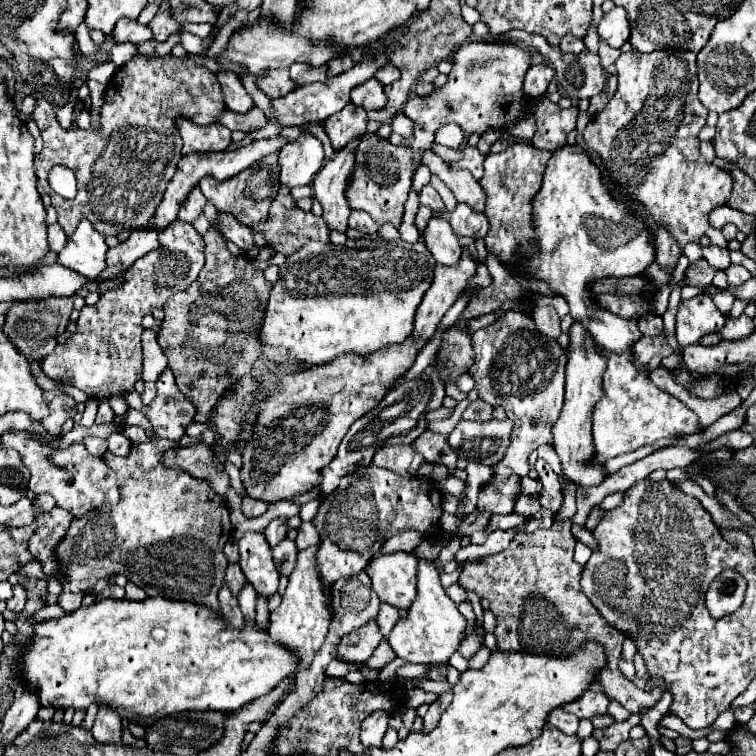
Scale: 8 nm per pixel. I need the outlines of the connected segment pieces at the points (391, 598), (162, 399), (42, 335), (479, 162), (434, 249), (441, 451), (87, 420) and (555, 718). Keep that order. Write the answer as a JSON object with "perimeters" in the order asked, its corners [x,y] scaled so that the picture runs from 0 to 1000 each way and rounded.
{"perimeters":[[[[541,730],[501,733],[496,735],[483,757],[491,765],[491,775],[504,791],[528,807],[538,807],[541,796],[549,791],[552,738]]],[[[221,487],[208,503],[208,524],[189,542],[210,579],[234,585],[242,579],[247,561],[255,558],[255,534],[234,516],[226,489]]],[[[60,394],[54,399],[17,399],[7,415],[4,442],[17,452],[22,463],[38,476],[54,479],[75,458],[75,444],[86,439],[91,415],[97,410],[97,394]]],[[[615,193],[612,196],[612,212],[599,214],[597,222],[599,225],[620,225],[626,230],[626,235],[636,238],[639,235],[639,212],[642,212],[642,206],[631,196]]],[[[575,286],[567,291],[562,304],[562,325],[567,328],[573,341],[586,352],[597,352],[610,341],[607,315],[597,304],[594,294],[586,288]]],[[[562,569],[552,585],[546,585],[549,595],[560,601],[560,606],[570,614],[586,614],[594,619],[594,624],[604,616],[604,601],[599,601],[599,593],[591,585],[591,577],[575,574],[570,569]]],[[[119,528],[114,536],[104,561],[108,565],[120,565],[126,560],[127,548],[130,544],[131,532],[124,528]]],[[[742,937],[731,939],[724,952],[726,952],[726,958],[731,958],[745,971],[761,971],[763,960],[766,960],[766,950],[758,947],[758,944],[753,944],[753,942],[747,942],[747,939],[742,939]]]]}

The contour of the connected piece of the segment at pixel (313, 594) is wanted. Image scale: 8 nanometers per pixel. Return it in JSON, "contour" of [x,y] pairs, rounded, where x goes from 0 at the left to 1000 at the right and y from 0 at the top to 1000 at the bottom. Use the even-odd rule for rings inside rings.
{"contour":[[[421,721],[410,722],[396,728],[390,754],[381,763],[381,772],[377,784],[373,788],[373,796],[369,804],[361,807],[358,812],[358,825],[356,825],[356,839],[361,847],[377,852],[388,862],[398,868],[398,884],[406,884],[409,876],[414,873],[414,865],[425,857],[435,825],[438,825],[438,810],[435,810],[435,791],[430,788],[430,780],[426,780],[425,759],[419,751]]]}

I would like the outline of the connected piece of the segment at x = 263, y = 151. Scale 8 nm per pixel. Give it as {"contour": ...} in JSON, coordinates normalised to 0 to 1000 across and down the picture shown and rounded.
{"contour":[[[361,180],[361,183],[353,183],[353,185],[335,185],[332,190],[327,190],[327,193],[321,193],[321,196],[313,196],[313,198],[308,198],[308,201],[295,198],[295,201],[282,201],[282,204],[250,204],[250,206],[242,206],[242,209],[237,212],[237,217],[234,217],[234,230],[231,230],[231,233],[226,235],[226,241],[221,243],[218,257],[216,257],[216,265],[213,265],[213,270],[205,275],[205,283],[202,283],[202,288],[197,291],[197,296],[194,296],[192,302],[200,302],[200,304],[218,304],[226,294],[231,294],[231,291],[234,291],[234,280],[237,280],[237,275],[239,275],[245,259],[250,257],[250,251],[253,251],[255,246],[263,243],[266,235],[282,233],[282,235],[287,235],[287,238],[292,238],[292,241],[295,241],[295,238],[303,238],[303,235],[308,235],[311,230],[316,230],[319,225],[329,222],[335,214],[340,214],[340,212],[345,212],[348,206],[353,206],[353,204],[358,204],[358,201],[369,198],[369,193],[377,193],[377,190],[380,190],[377,183]]]}

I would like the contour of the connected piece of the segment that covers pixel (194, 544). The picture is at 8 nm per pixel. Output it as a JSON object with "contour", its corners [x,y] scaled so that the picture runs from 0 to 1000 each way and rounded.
{"contour":[[[168,563],[163,574],[171,574],[171,579],[176,579],[176,595],[171,606],[136,601],[139,614],[149,619],[149,624],[155,627],[160,661],[155,664],[155,669],[136,669],[131,672],[131,677],[120,677],[107,688],[97,688],[89,709],[75,722],[75,738],[81,741],[81,749],[89,754],[89,765],[83,770],[83,786],[78,788],[78,802],[89,812],[99,810],[102,804],[107,804],[112,778],[126,775],[126,770],[134,767],[134,762],[144,765],[157,757],[165,759],[181,775],[187,775],[194,783],[194,788],[247,794],[287,807],[290,804],[287,783],[292,778],[300,754],[300,738],[295,733],[295,722],[306,712],[308,701],[298,659],[290,656],[276,638],[255,632],[239,619],[216,616],[213,598],[187,563]]]}

